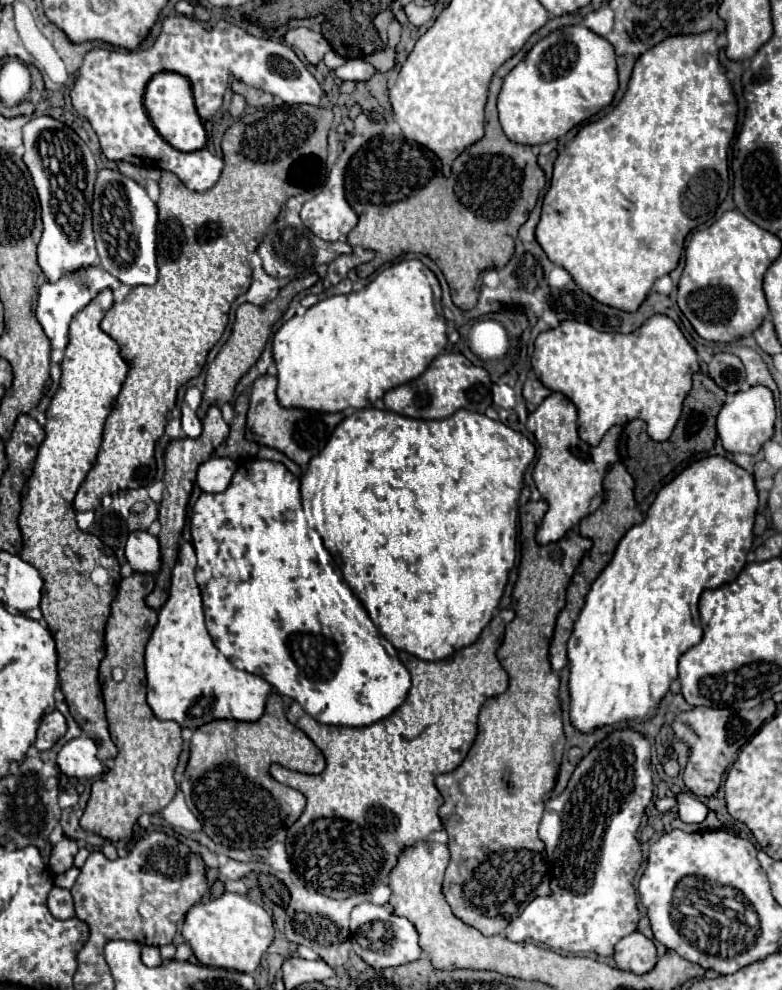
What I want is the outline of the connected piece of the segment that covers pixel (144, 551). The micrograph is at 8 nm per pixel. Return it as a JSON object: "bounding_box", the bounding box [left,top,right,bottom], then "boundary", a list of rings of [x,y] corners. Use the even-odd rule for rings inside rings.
{"bounding_box":[125,530,161,574],"boundary":[[[141,530],[131,532],[131,536],[127,538],[125,556],[135,572],[147,572],[147,574],[159,572],[159,564],[161,564],[159,542],[149,532],[141,532]]]}

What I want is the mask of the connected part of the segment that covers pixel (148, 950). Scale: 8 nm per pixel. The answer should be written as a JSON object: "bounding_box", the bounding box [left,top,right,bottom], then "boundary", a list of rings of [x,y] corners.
{"bounding_box":[141,946,163,966],"boundary":[[[143,946],[141,958],[143,958],[145,966],[159,966],[163,962],[161,956],[159,956],[159,948],[157,946]]]}

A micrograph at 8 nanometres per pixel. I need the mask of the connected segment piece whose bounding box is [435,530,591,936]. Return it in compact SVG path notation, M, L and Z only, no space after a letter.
M539 530L539 544L535 542L535 534L523 536L525 540L521 548L519 580L513 588L513 608L517 616L513 618L513 622L507 624L503 644L497 650L497 658L509 674L509 688L499 696L487 698L487 702L483 704L479 714L479 734L463 764L455 772L435 778L435 786L445 800L439 808L439 814L445 822L451 850L451 862L445 872L443 894L455 916L461 918L465 924L477 928L485 936L501 934L505 926L523 912L523 908L533 898L533 890L547 874L543 854L545 844L539 840L537 828L545 810L545 802L553 792L559 770L559 762L555 760L555 746L565 742L559 702L559 676L551 670L549 664L549 644L553 638L555 620L565 606L565 588L577 564L591 548L591 540L583 536L546 537Z

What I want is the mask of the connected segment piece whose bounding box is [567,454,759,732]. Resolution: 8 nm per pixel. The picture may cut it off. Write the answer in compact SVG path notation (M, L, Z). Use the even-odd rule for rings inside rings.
M717 454L695 460L681 474L677 474L669 484L665 484L659 490L655 502L651 504L651 508L645 516L645 520L641 524L633 526L631 530L627 530L627 534L617 544L613 560L599 574L599 578L593 582L593 586L591 586L587 598L585 598L585 606L583 606L575 626L573 626L573 634L567 642L567 656L569 656L569 664L571 664L571 668L569 668L571 722L577 730L593 732L595 728L599 728L603 724L619 724L619 722L629 722L629 720L637 720L637 718L647 720L655 714L659 700L669 690L669 684L677 678L677 660L679 660L679 656L685 650L689 650L691 646L695 646L703 636L703 628L701 628L701 620L699 620L699 612L697 612L699 596L709 588L719 588L723 584L731 584L731 580L735 580L735 576L739 576L739 572L747 564L747 554L753 546L753 524L755 524L757 506L759 506L759 496L757 496L753 474L743 470L733 460L729 460L725 456L717 456Z

